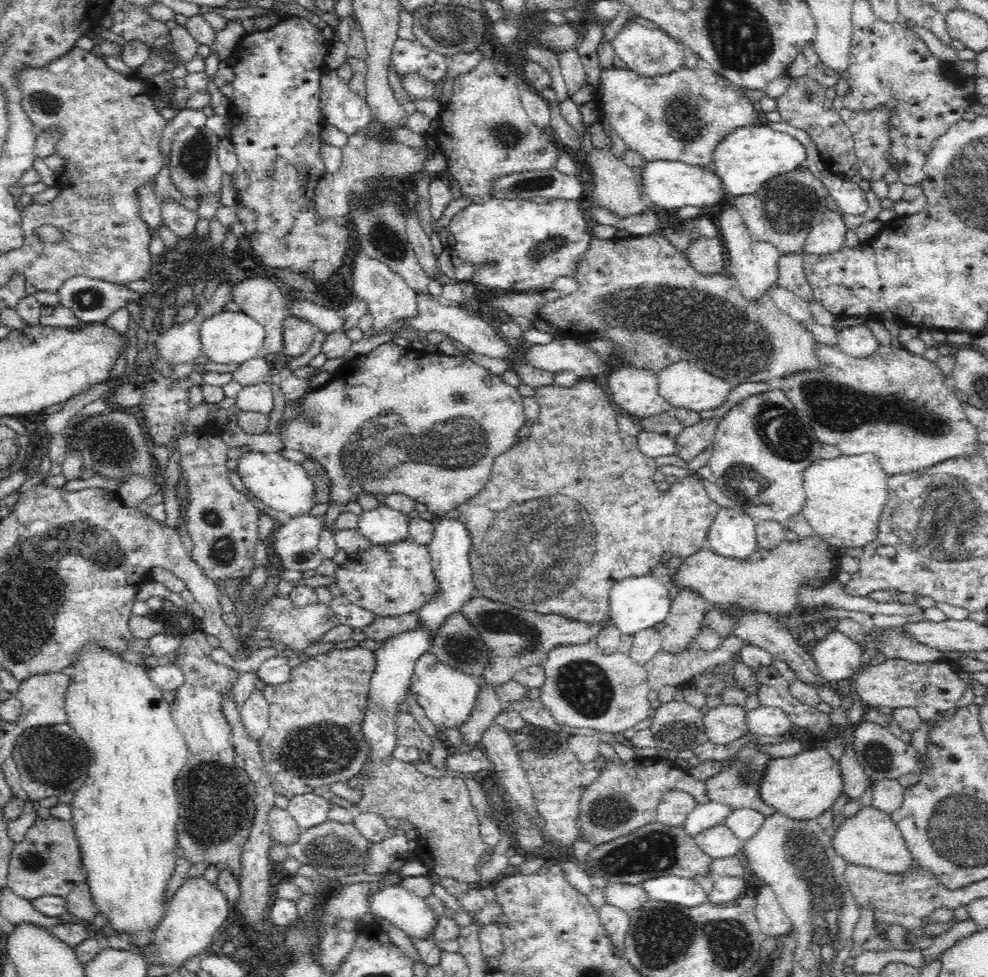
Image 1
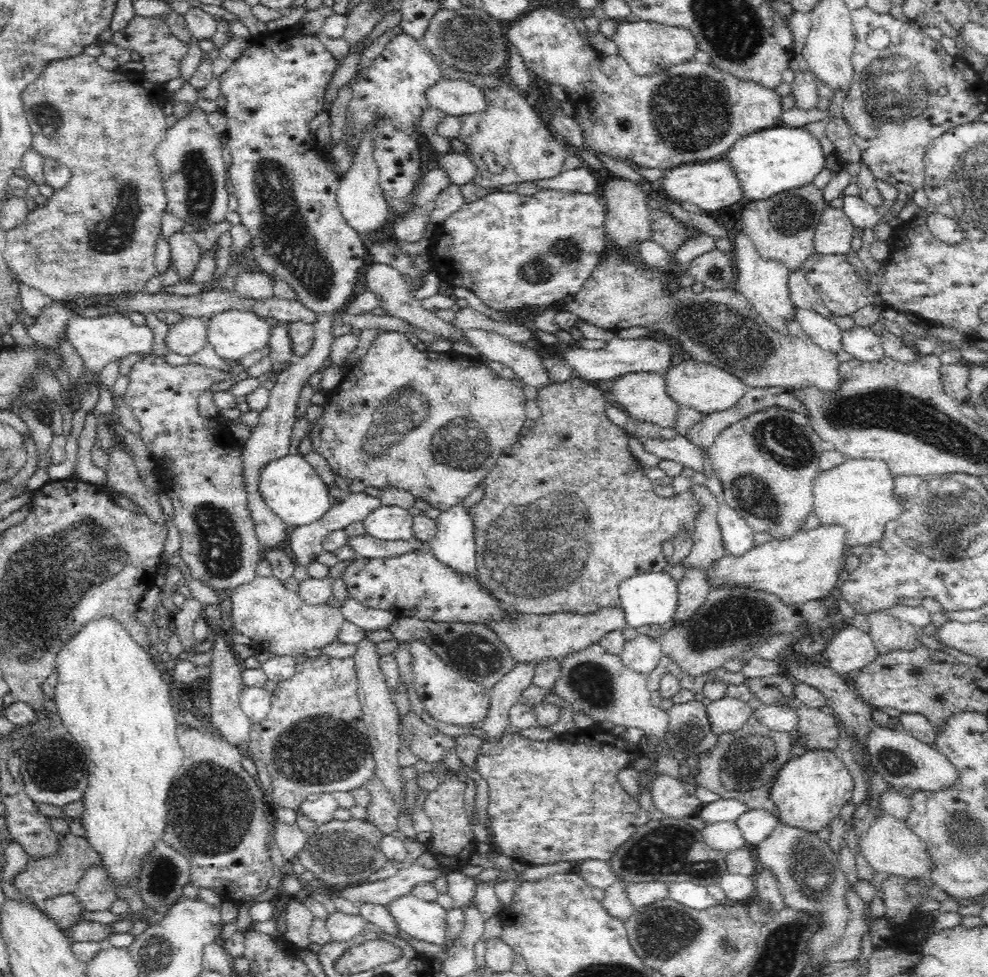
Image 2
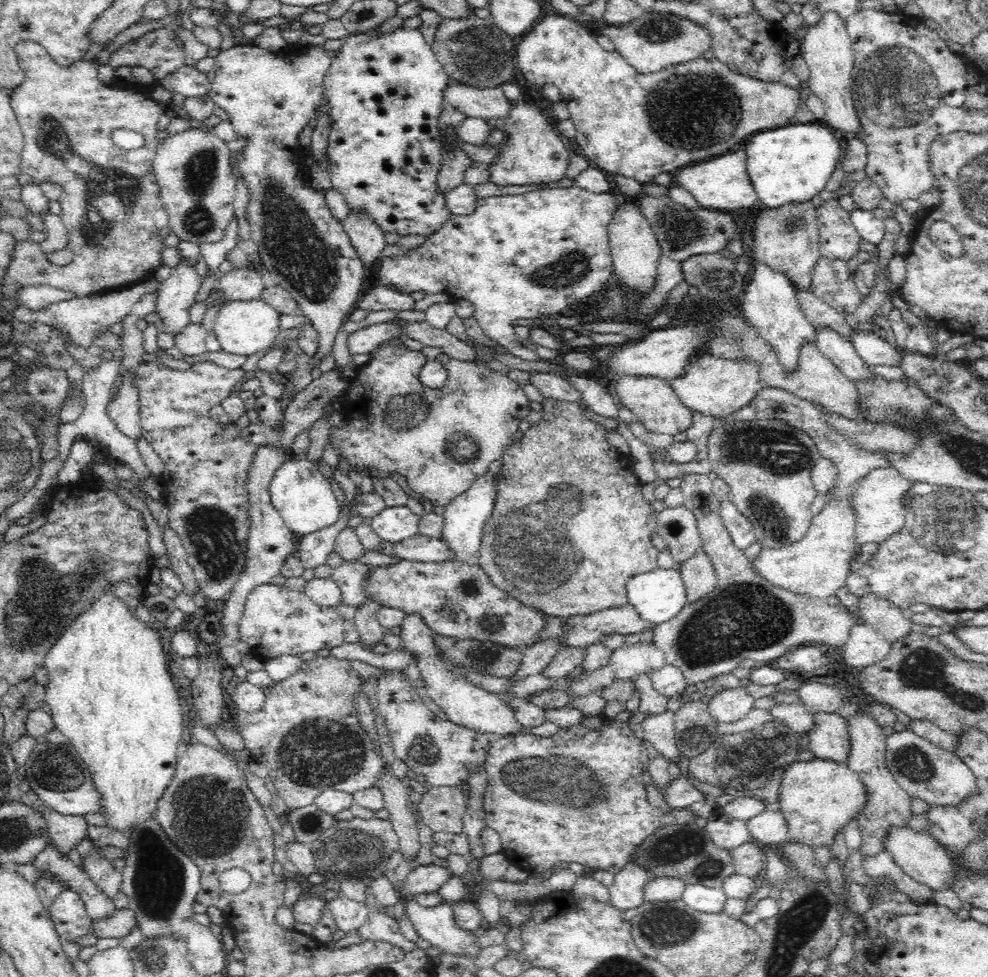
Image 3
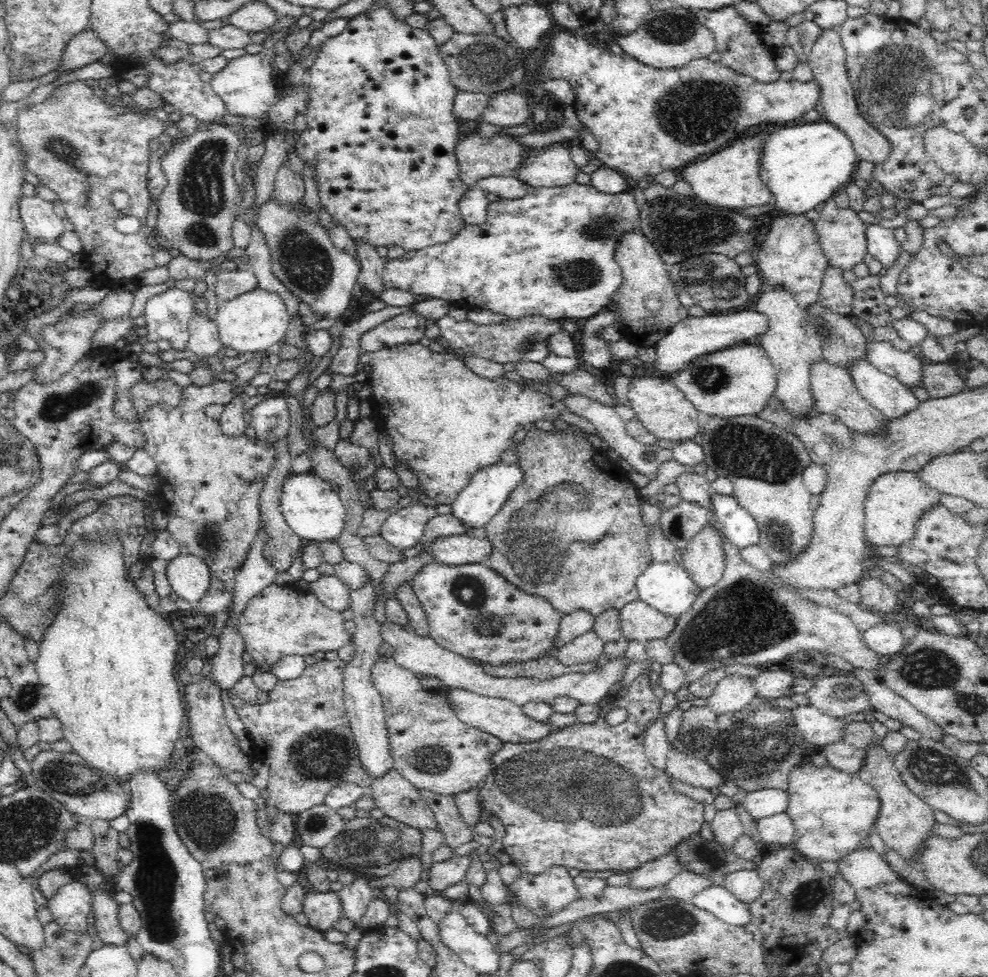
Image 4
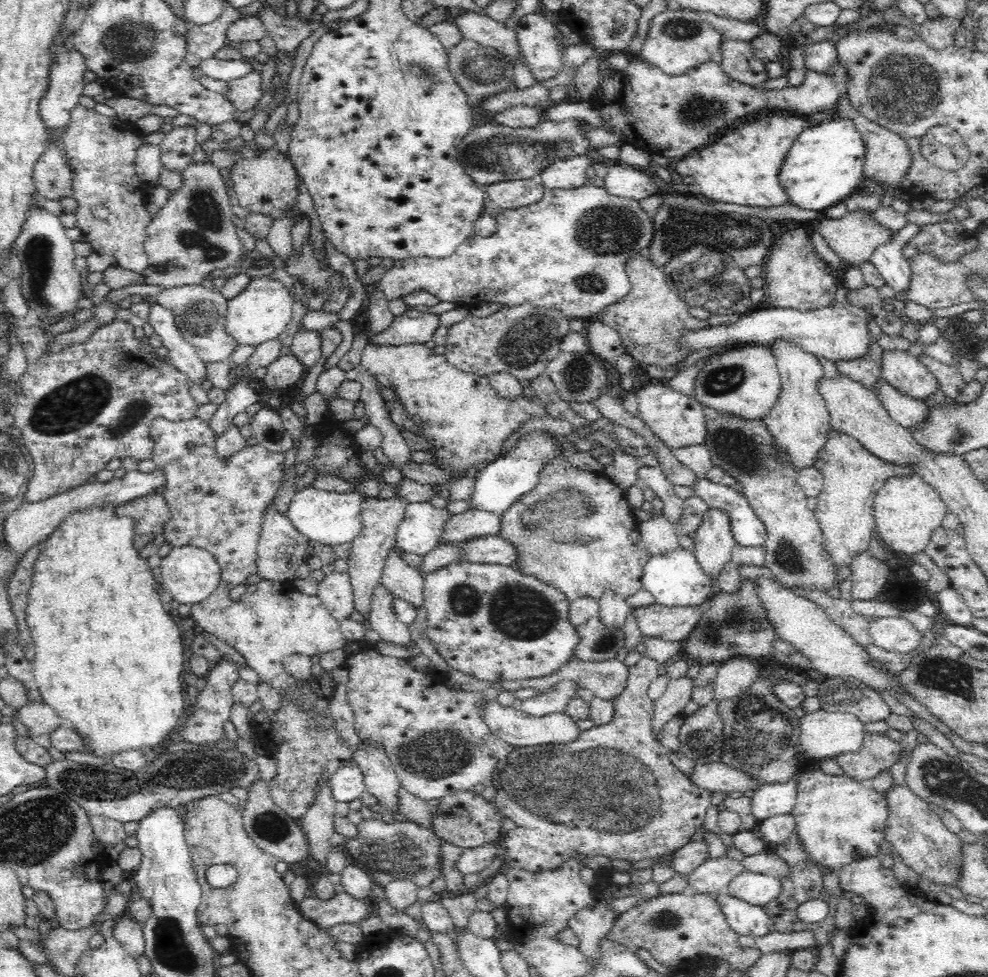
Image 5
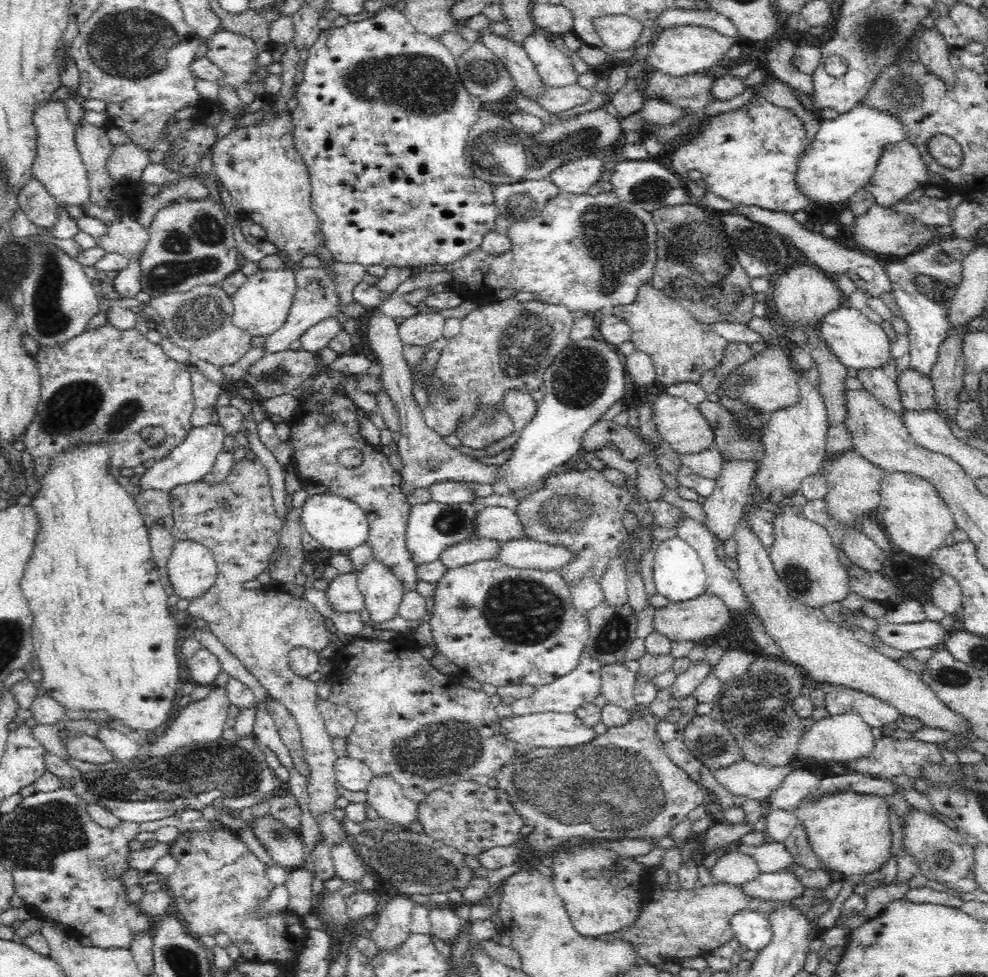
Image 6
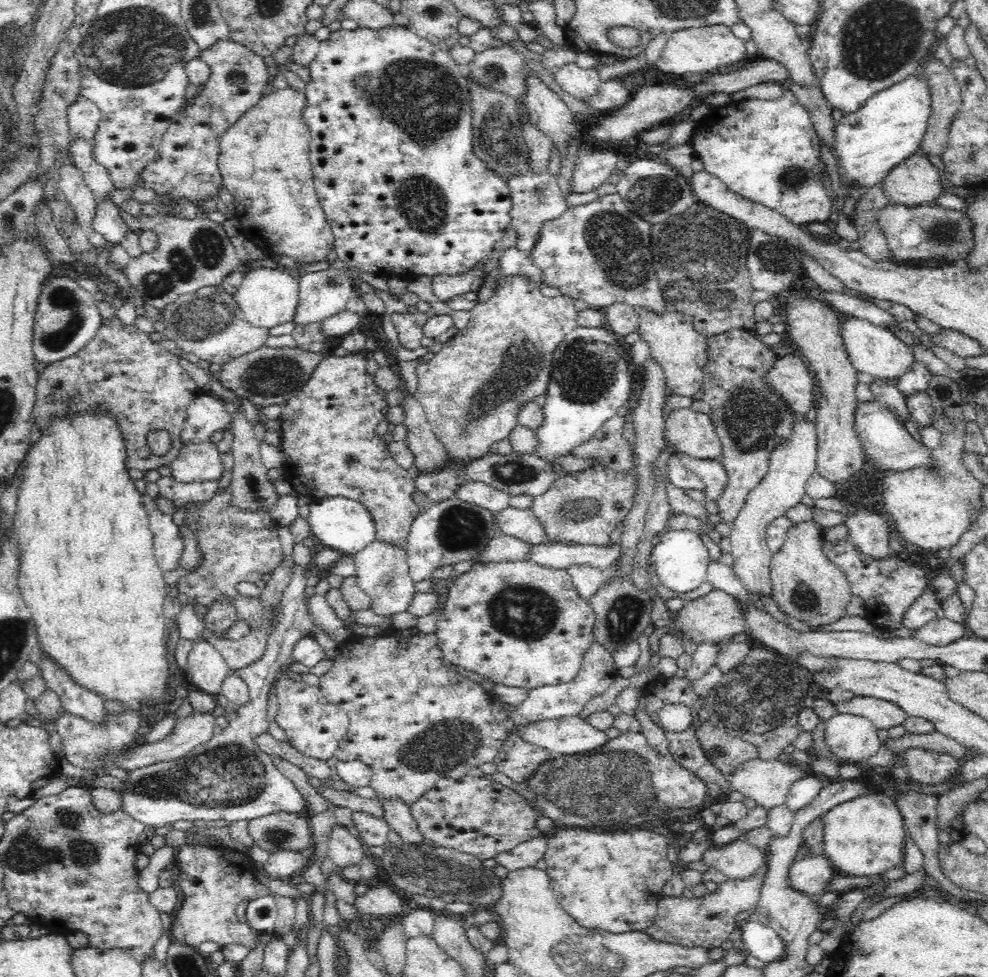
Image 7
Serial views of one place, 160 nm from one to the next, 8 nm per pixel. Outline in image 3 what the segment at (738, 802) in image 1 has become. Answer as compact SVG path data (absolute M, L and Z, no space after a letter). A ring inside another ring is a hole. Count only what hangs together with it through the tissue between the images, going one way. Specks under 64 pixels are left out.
M754 708L736 722L717 724L718 739L703 753L690 759L689 774L734 797L754 797L766 805L779 803L780 784L785 770L798 760L801 734L776 720L768 710Z

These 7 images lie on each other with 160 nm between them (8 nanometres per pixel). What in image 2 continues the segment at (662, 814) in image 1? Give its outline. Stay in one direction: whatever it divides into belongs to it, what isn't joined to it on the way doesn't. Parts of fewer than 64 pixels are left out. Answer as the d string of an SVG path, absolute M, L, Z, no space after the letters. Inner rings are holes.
M668 775L654 780L651 794L656 809L672 819L696 816L704 806L695 794L688 794L682 783Z

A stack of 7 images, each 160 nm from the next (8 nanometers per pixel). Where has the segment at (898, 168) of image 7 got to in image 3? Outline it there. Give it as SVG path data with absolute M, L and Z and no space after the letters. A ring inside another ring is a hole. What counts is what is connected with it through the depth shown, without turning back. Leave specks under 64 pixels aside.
M829 12L810 26L801 42L799 54L805 58L810 70L809 90L818 95L825 106L821 123L826 124L840 135L853 137L861 131L857 110L853 104L853 65L854 51L846 30L845 20L840 15Z

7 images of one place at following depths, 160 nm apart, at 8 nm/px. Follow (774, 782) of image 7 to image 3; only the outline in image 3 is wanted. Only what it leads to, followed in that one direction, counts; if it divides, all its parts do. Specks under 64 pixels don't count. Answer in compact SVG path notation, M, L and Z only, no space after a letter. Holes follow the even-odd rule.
M666 711L662 714L646 716L641 725L645 740L652 743L658 753L661 753L668 761L678 764L682 754L676 744L675 713Z

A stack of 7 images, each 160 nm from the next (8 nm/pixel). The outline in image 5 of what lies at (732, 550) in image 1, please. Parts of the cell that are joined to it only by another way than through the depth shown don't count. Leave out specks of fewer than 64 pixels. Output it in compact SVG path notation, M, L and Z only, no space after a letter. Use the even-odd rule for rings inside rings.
M704 476L696 480L694 494L705 500L709 508L719 508L729 516L737 545L763 547L767 537L766 525L740 491L709 481Z

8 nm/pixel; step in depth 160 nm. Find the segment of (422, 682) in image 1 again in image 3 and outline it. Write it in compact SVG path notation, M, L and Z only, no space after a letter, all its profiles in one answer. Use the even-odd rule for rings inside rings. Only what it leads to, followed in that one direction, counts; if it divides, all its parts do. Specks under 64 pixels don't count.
M407 614L401 624L403 648L413 654L415 664L424 680L423 694L434 700L441 708L442 715L450 722L464 728L491 733L491 737L504 737L525 730L516 720L514 708L510 708L497 694L492 694L462 677L450 663L446 663L435 645L433 630L419 614Z

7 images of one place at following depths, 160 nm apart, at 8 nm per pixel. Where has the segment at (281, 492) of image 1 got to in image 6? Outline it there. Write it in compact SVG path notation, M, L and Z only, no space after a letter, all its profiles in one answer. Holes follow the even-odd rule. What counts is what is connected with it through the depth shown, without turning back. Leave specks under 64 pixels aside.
M334 493L308 495L303 506L299 508L301 524L306 532L318 540L323 549L332 552L350 551L367 542L369 535L369 520L365 511L349 498L342 498Z

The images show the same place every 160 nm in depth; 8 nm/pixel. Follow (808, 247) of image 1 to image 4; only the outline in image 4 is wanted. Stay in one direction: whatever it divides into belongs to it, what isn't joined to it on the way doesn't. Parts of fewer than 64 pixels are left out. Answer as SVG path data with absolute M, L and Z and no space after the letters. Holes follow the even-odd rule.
M832 195L825 200L825 206L819 212L819 218L815 221L814 226L829 266L846 271L852 270L858 263L863 262L864 255L867 253L865 222L857 215L855 210L850 207L839 208L834 201L834 195Z

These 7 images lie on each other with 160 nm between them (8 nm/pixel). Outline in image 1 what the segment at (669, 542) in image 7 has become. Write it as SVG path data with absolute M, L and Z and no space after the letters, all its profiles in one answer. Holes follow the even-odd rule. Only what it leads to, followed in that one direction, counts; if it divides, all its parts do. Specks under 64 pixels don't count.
M652 575L638 578L625 578L614 582L610 589L610 616L612 624L619 628L623 635L633 636L641 630L652 628L662 622L670 612L671 600L668 597L669 588L665 581Z

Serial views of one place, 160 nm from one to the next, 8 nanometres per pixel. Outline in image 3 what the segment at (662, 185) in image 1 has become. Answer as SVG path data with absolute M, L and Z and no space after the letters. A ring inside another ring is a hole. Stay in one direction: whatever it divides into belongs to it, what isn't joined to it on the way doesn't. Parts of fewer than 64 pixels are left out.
M742 145L728 154L714 158L714 160L709 159L682 167L673 173L672 184L688 190L698 201L699 206L706 209L724 211L750 208L758 200L757 192L753 184L750 184L746 153Z

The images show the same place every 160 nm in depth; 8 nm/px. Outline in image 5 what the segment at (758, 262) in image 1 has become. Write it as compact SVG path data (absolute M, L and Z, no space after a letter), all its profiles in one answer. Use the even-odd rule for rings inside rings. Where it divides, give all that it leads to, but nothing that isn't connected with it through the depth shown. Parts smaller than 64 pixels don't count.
M778 340L768 347L777 360L782 390L774 408L763 421L774 436L774 443L782 451L786 451L790 464L800 472L814 464L818 452L825 445L829 432L833 429L825 401L818 392L819 379L826 375L826 370L818 356L802 350L798 344Z

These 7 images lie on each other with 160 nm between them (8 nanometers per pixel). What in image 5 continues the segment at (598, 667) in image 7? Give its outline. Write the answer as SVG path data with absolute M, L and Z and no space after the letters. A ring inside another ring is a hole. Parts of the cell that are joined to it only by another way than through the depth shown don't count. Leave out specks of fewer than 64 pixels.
M575 680L556 682L551 688L535 697L516 699L514 707L530 716L542 717L546 714L564 713L568 702L578 696L581 686Z

